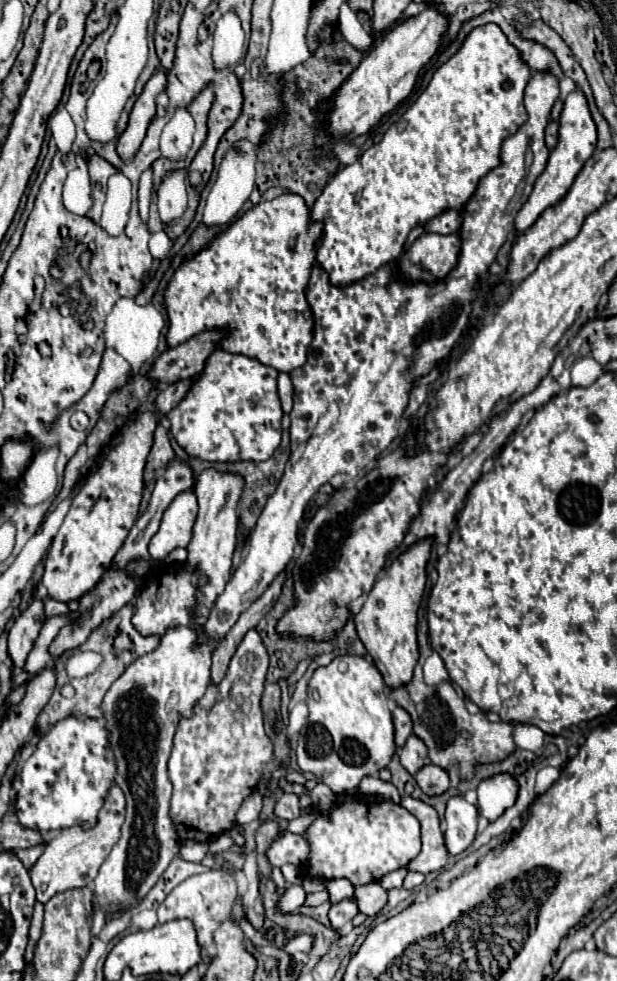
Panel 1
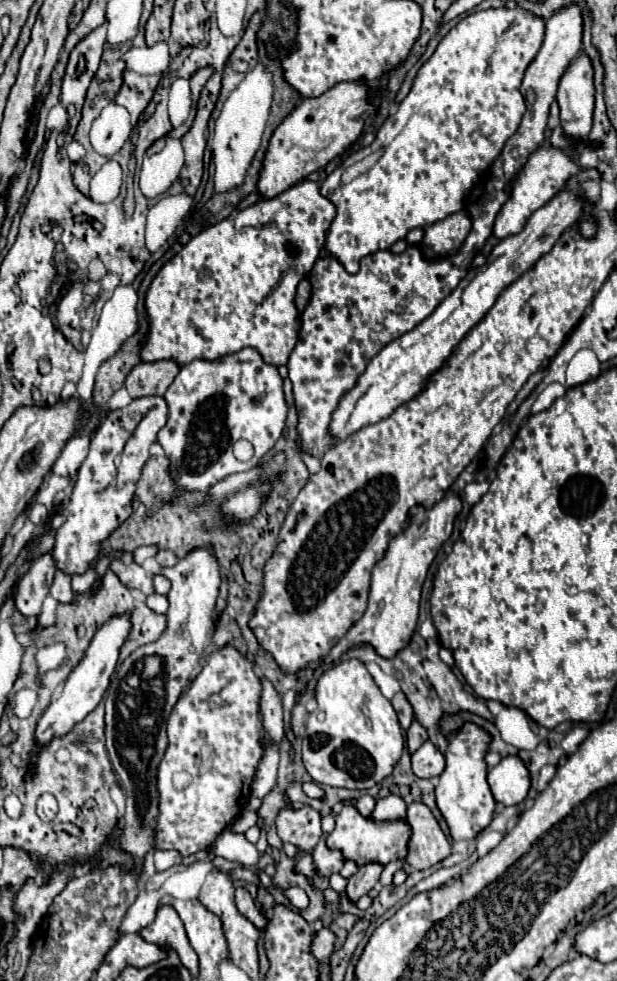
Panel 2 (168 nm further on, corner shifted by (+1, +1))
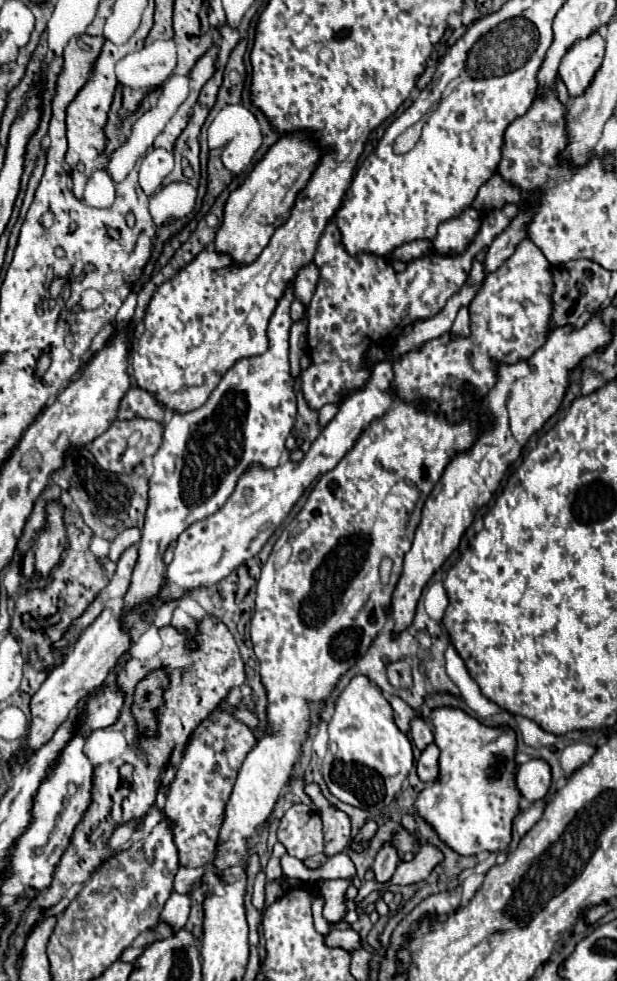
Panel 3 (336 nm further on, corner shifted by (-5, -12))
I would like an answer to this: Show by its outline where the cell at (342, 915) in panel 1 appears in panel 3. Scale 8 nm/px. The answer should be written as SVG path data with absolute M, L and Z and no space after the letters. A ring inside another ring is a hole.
M385 843L381 845L377 857L375 857L375 863L373 863L373 871L375 871L375 879L377 881L389 881L393 871L397 869L399 865L399 855L397 855L397 849L391 845L391 843Z

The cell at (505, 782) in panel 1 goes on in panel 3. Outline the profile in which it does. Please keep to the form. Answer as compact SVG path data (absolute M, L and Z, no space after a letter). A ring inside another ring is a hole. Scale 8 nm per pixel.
M529 759L517 771L517 787L529 801L541 799L551 787L551 767L543 759Z

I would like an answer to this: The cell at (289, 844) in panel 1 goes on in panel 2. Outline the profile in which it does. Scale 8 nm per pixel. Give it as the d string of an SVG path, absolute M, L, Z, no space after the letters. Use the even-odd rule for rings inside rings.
M311 806L301 810L281 810L277 816L277 834L283 842L291 842L299 852L311 852L321 838L321 816Z

